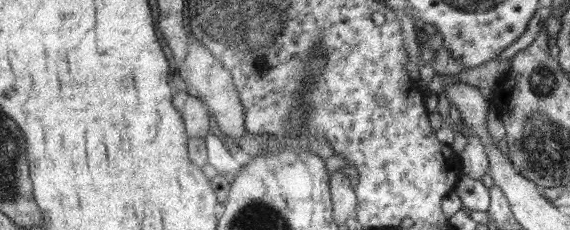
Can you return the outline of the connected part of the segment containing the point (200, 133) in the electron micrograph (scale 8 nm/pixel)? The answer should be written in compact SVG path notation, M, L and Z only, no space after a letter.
M179 91L174 97L174 105L183 116L189 137L205 138L209 135L211 112L197 94Z

